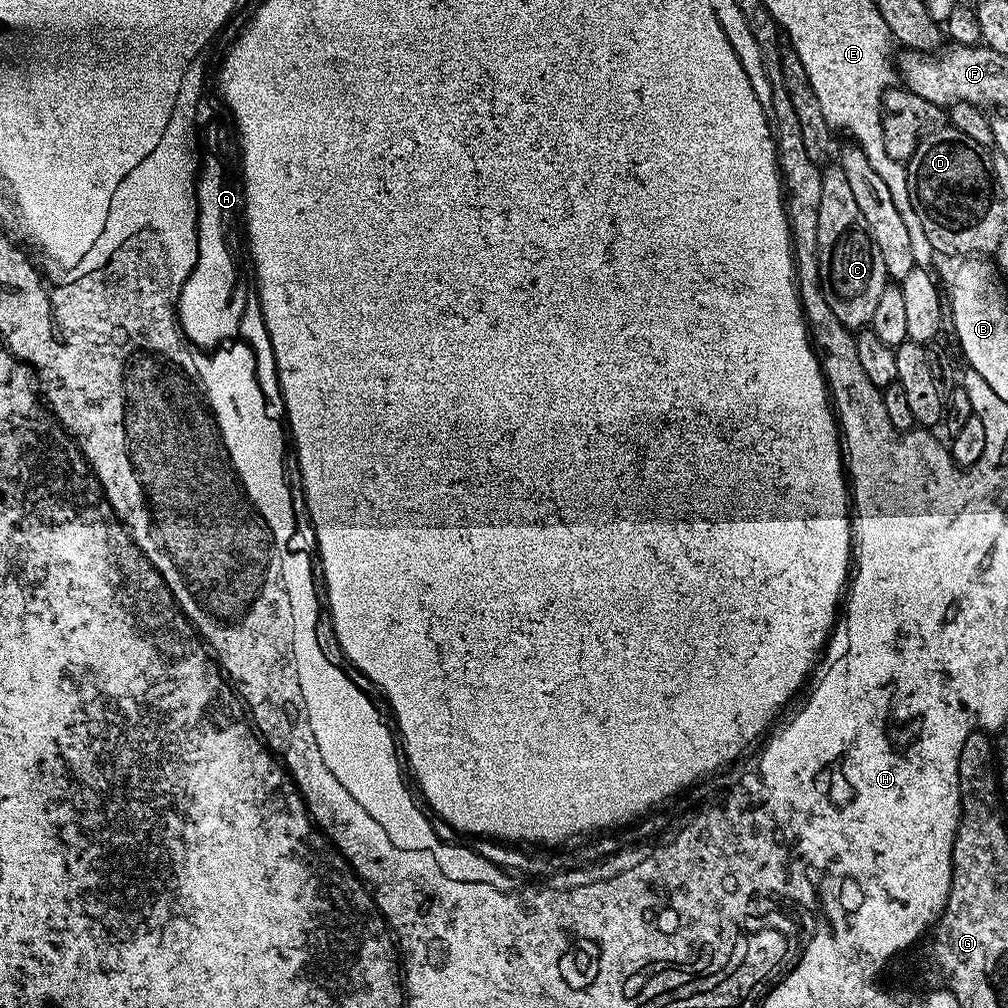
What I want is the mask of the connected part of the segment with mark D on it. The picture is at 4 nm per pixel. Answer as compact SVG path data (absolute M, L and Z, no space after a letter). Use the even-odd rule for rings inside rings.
M951 126L933 127L921 136L914 154L906 161L910 202L930 238L933 253L955 258L976 258L981 254L995 253L998 242L1006 230L1006 218L1002 214L1002 198L996 193L989 161L984 160L982 148L966 134Z

